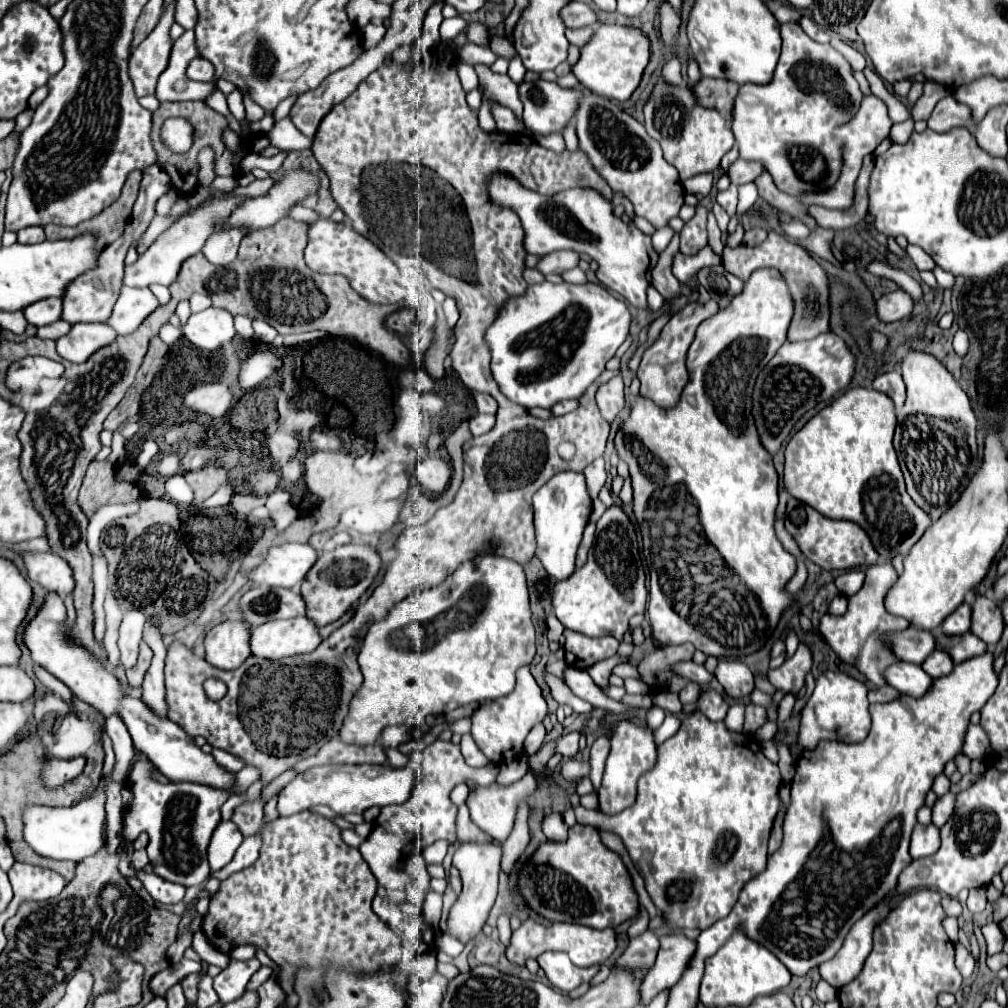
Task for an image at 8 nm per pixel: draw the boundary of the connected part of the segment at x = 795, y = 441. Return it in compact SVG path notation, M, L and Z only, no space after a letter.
M850 388L850 390L846 390L840 398L836 398L830 406L822 408L816 416L812 416L812 418L792 436L792 440L786 444L786 450L784 450L784 488L788 490L788 494L794 496L794 498L798 498L798 500L802 500L802 502L806 502L808 506L812 506L814 510L818 510L820 514L824 514L824 516L828 516L828 518L834 518L834 520L852 520L852 522L860 524L860 526L868 532L868 536L872 538L874 548L878 550L878 554L880 554L882 558L888 558L888 560L890 560L892 552L908 554L908 550L920 540L920 536L924 534L924 530L926 530L926 528L930 526L930 522L932 522L930 516L928 516L922 508L918 508L918 506L912 502L912 498L908 496L908 492L906 492L904 478L902 478L902 472L900 472L900 464L898 464L898 458L896 458L896 450L894 450L894 446L892 446L894 428L896 428L894 404L892 404L892 400L890 400L886 394L876 392L876 390L872 390L872 388Z

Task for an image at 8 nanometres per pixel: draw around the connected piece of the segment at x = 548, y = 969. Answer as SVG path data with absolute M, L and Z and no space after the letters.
M544 952L538 958L538 964L544 970L546 978L550 980L550 984L562 992L570 992L578 988L582 982L590 982L592 976L598 972L598 966L590 968L574 966L566 952Z

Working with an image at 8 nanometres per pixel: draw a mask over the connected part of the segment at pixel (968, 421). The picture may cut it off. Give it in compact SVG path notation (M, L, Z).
M910 350L900 364L902 378L906 384L906 402L904 412L906 414L928 414L944 420L958 420L964 424L968 432L968 442L974 440L976 430L976 416L970 416L970 400L966 400L966 392L960 388L960 384L954 380L954 376L948 372L948 368L932 354Z

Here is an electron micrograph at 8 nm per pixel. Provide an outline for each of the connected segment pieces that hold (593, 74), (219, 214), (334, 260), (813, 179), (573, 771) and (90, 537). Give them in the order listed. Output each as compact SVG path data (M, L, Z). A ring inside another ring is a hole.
M602 24L592 34L590 42L580 48L580 58L572 66L572 74L580 82L582 88L588 88L594 94L604 98L614 98L624 102L636 90L642 72L648 64L650 56L650 42L638 28L618 26L618 24Z
M230 196L230 198L222 198L222 200L214 200L206 206L194 208L192 214L180 216L166 232L162 232L152 244L150 248L130 266L124 268L124 278L122 278L122 286L150 286L150 284L164 284L170 286L170 282L176 280L178 270L182 266L182 262L194 254L198 254L202 250L202 246L206 244L206 238L210 238L216 230L212 228L214 218L226 218L226 214L230 214L230 210L234 210L234 206L238 206L238 202L246 202L246 196Z
M320 218L308 226L306 264L310 270L320 274L342 274L348 278L350 286L368 302L396 304L406 298L406 290L400 288L394 280L394 274L398 272L394 262L382 250L370 244L370 240L354 232L354 228L346 222L336 224L328 218Z
M788 22L780 26L782 32L782 54L774 72L774 78L766 86L756 84L744 84L738 90L736 96L736 108L732 116L732 130L740 148L740 158L748 162L760 162L766 172L774 178L774 184L778 190L788 192L798 198L798 194L806 194L810 190L830 190L834 182L838 182L838 174L842 170L842 144L834 138L834 130L850 118L854 118L860 102L862 92L858 88L858 82L852 74L850 64L846 58L834 50L830 44L814 42L796 22ZM814 84L834 84L834 100L828 98L824 88L818 88Z
M574 760L567 761L561 770L561 774L565 779L579 779L589 776L590 764L587 762L577 762Z
M100 506L90 516L90 524L88 524L86 530L86 539L88 548L93 554L103 557L100 549L101 533L116 516L120 516L120 506Z

